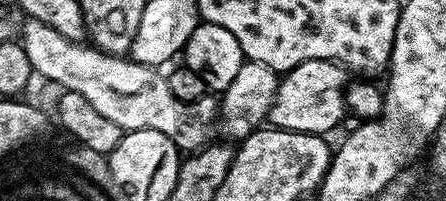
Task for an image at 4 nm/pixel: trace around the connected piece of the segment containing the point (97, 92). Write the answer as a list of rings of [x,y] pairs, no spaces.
[[[27,19],[25,23],[20,43],[34,71],[58,83],[65,91],[84,95],[104,118],[111,119],[123,131],[160,130],[182,152],[195,152],[213,137],[212,130],[220,114],[219,101],[213,95],[202,96],[196,104],[184,104],[169,89],[161,71],[68,40],[39,20]]]

